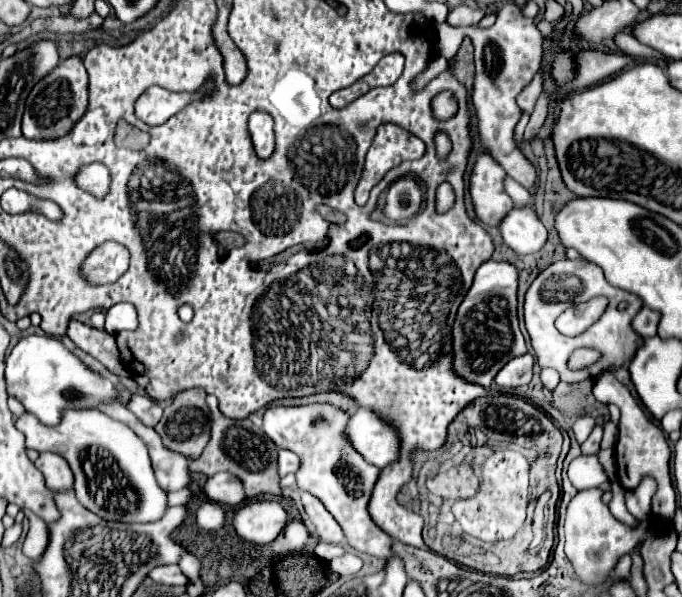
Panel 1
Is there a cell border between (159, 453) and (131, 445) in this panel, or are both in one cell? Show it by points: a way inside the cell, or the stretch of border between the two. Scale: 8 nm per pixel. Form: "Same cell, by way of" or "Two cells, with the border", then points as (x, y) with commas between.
Two cells, with the border (101, 409), (112, 419), (127, 424), (147, 445), (157, 482), (168, 493)

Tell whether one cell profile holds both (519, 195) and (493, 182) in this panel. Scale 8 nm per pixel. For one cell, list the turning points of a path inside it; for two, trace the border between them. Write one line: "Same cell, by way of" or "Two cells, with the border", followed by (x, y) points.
Two cells, with the border (506, 176), (504, 181), (504, 191), (507, 191), (507, 194), (511, 197), (514, 207)

